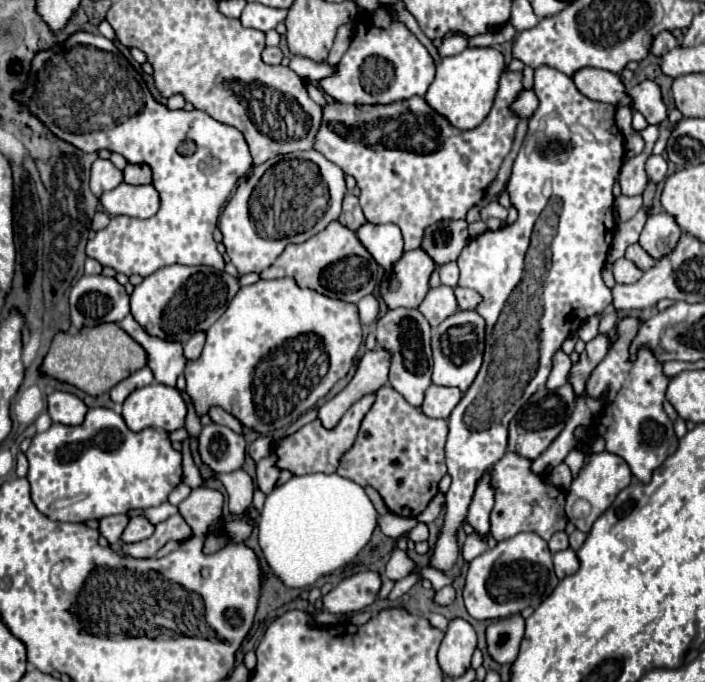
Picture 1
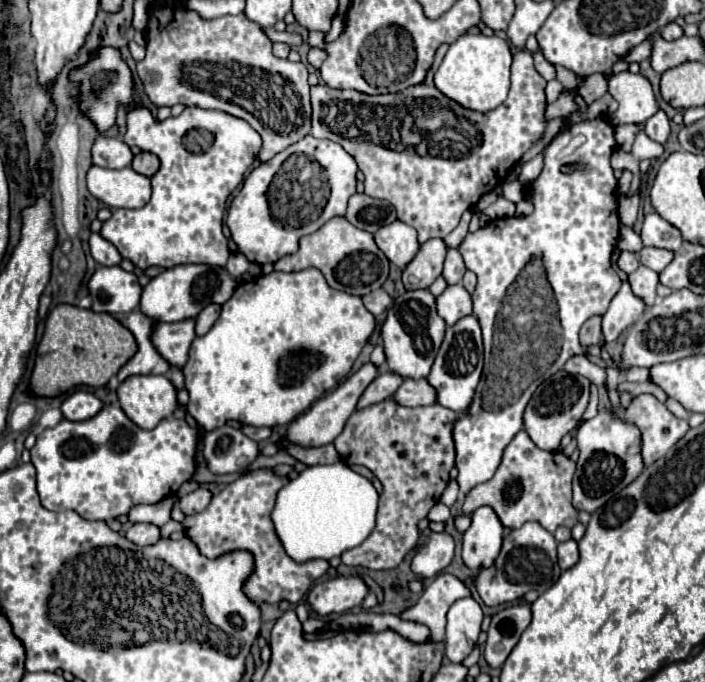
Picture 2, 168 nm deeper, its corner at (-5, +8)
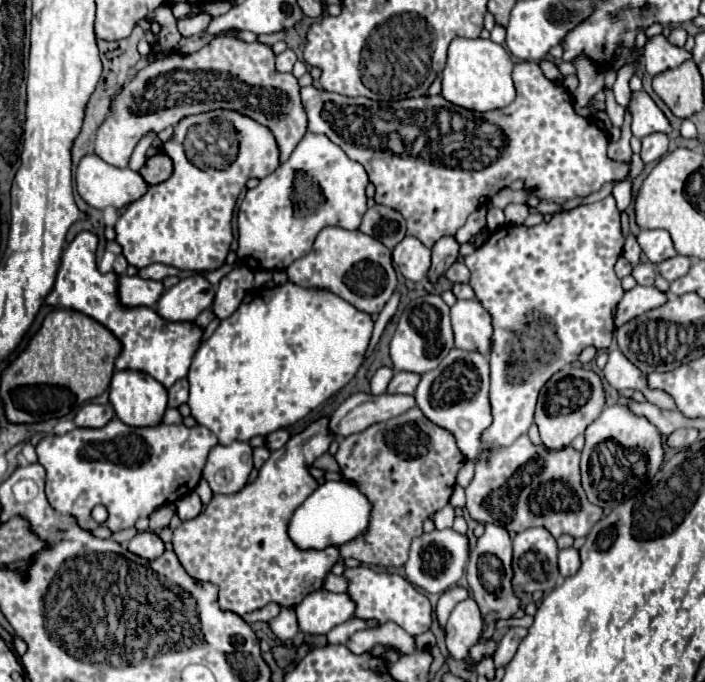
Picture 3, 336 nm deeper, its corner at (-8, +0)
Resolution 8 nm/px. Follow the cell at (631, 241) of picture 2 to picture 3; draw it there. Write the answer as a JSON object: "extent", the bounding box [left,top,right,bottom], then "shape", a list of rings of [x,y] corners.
{"extent":[633,262,655,286],"shape":[[[651,262],[639,264],[639,266],[633,270],[633,278],[635,278],[637,284],[641,284],[641,286],[651,286],[653,280],[655,280],[655,266],[653,266]]]}

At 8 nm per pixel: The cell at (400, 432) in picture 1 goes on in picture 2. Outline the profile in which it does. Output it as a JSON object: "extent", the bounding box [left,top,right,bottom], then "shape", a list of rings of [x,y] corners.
{"extent":[334,398,456,570],"shape":[[[386,398],[348,418],[334,446],[346,464],[362,464],[372,470],[382,484],[382,494],[376,528],[366,542],[342,554],[346,566],[364,566],[372,570],[396,568],[418,544],[420,532],[416,524],[426,518],[428,510],[440,500],[450,480],[448,474],[454,468],[452,424],[456,416],[454,410],[440,404],[408,408]]]}

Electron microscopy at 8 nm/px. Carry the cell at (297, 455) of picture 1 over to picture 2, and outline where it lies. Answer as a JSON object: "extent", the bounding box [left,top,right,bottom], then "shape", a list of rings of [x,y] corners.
{"extent":[356,372,404,410],"shape":[[[380,372],[378,378],[376,378],[376,380],[364,390],[364,394],[360,396],[356,410],[364,410],[364,408],[368,408],[368,406],[374,404],[374,402],[386,400],[388,396],[392,396],[392,394],[398,390],[398,386],[400,386],[402,382],[404,382],[404,378],[398,378],[396,374]]]}

